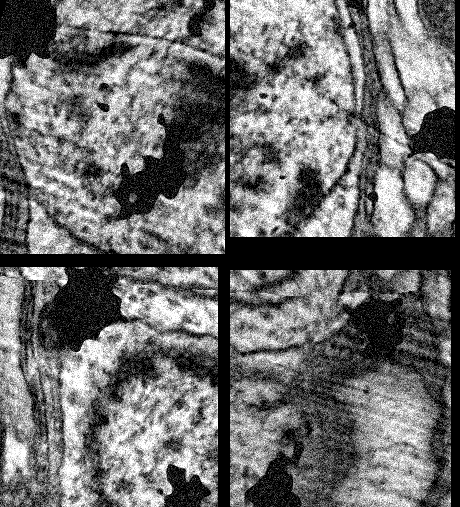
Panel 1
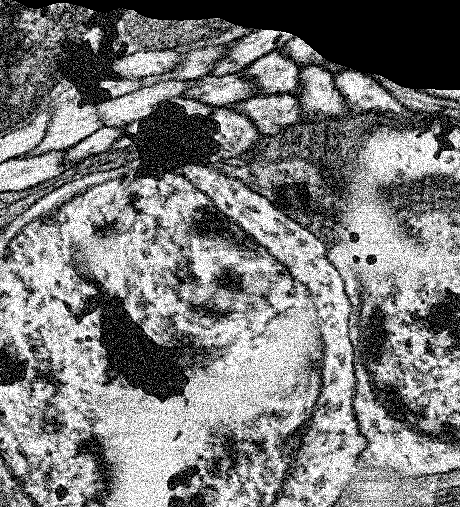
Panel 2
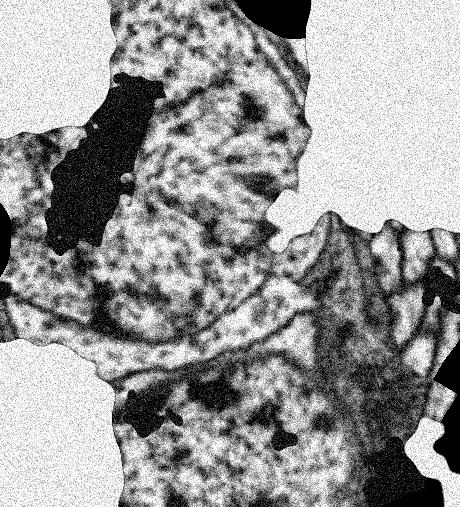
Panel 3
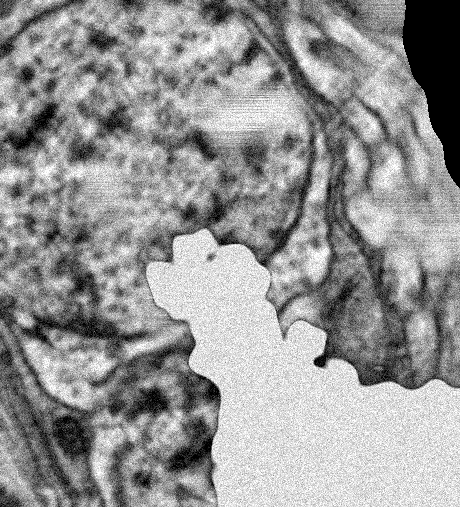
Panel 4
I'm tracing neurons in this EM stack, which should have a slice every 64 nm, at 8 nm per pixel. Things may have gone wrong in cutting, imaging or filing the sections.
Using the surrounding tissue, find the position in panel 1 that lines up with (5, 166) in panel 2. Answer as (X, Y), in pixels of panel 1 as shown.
(389, 4)

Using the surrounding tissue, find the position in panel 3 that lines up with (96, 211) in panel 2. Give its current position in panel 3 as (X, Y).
(264, 99)

